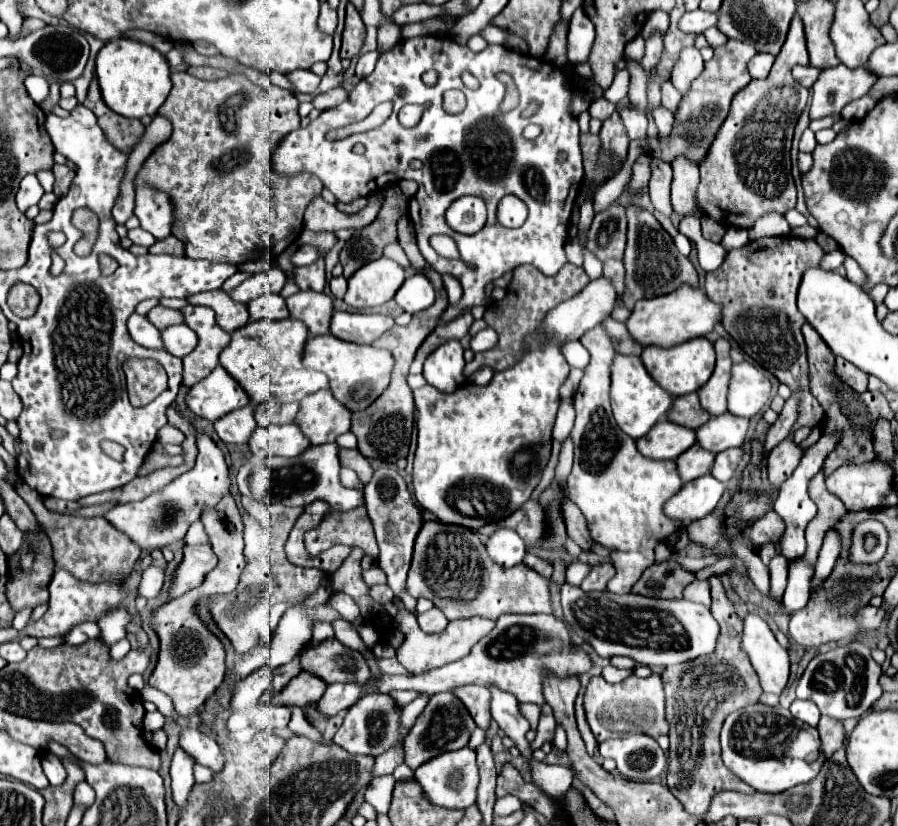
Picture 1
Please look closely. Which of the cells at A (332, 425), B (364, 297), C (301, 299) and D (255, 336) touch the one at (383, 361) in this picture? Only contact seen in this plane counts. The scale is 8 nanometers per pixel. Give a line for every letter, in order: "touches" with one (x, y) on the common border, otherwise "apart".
A: touches (339, 400)
B: apart
C: touches (319, 334)
D: touches (312, 369)

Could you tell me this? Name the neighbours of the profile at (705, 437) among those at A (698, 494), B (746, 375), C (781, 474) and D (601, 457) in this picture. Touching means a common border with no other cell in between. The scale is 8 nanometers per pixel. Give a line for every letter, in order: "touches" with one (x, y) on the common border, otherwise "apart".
A: apart
B: touches (738, 416)
C: apart
D: apart

